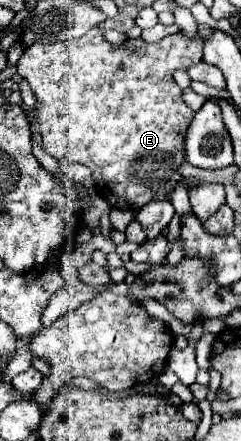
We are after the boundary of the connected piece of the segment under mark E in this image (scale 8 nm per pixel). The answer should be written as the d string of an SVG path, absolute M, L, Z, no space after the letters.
M93 27L91 31L87 31L87 35L79 37L79 39L71 39L71 41L59 41L59 43L49 43L49 45L41 45L41 43L35 43L31 47L25 49L23 57L19 59L19 71L21 75L27 79L29 87L33 89L35 97L37 97L37 103L35 103L35 117L31 121L33 129L41 135L41 147L45 153L49 153L51 157L57 157L57 159L69 159L69 163L73 166L74 163L82 164L89 167L93 171L93 179L95 179L95 185L97 185L97 191L101 193L101 197L111 205L115 207L115 201L119 201L119 205L123 203L125 207L129 205L131 209L139 209L143 207L145 203L151 201L151 195L155 193L163 193L163 195L169 195L169 191L173 189L173 185L177 181L183 181L183 177L177 173L179 171L179 165L183 163L183 129L189 127L189 121L193 119L193 111L183 103L181 99L181 89L177 87L177 83L173 81L173 71L175 69L181 69L181 71L187 71L189 65L195 63L195 59L203 57L203 41L201 39L189 39L189 37L183 37L183 35L167 35L163 37L161 41L157 43L145 43L141 37L139 39L127 39L123 45L111 45L109 41L103 39L101 35L101 29L99 27Z

